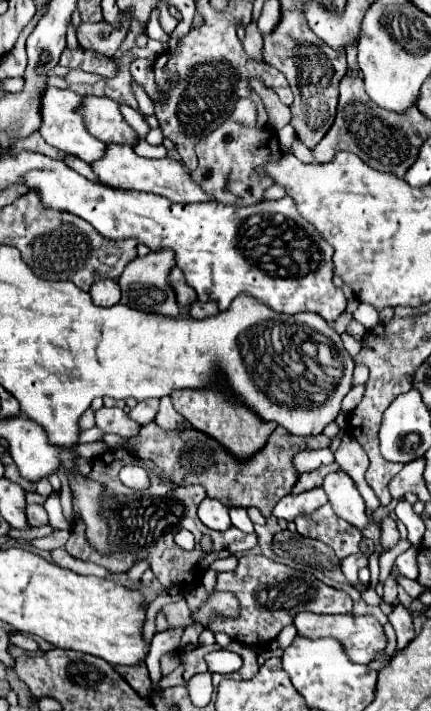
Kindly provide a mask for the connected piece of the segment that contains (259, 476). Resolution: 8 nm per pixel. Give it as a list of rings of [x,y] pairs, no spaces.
[[[148,423],[142,427],[138,437],[128,441],[128,453],[154,461],[176,485],[202,485],[208,497],[218,499],[226,507],[258,507],[262,515],[268,519],[272,515],[274,505],[292,491],[292,485],[298,481],[298,471],[294,469],[292,457],[304,449],[322,449],[330,447],[331,439],[324,435],[318,437],[296,437],[288,433],[284,427],[276,427],[270,435],[270,441],[262,451],[258,451],[248,461],[232,461],[234,457],[220,447],[212,437],[196,431],[166,431],[156,423]]]

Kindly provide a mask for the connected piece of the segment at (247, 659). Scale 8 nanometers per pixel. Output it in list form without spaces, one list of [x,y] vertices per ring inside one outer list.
[[[234,641],[234,643],[228,645],[228,649],[234,651],[234,653],[238,653],[242,657],[242,667],[234,675],[236,679],[252,679],[260,671],[260,665],[256,661],[256,655],[248,647],[244,647],[244,645],[240,645],[240,643]]]

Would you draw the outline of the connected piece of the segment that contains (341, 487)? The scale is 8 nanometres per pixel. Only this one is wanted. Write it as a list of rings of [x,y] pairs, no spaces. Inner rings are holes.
[[[344,471],[326,475],[322,487],[338,517],[344,517],[348,523],[356,525],[358,529],[364,529],[368,525],[368,519],[364,513],[366,509],[364,499],[360,497],[354,481]]]

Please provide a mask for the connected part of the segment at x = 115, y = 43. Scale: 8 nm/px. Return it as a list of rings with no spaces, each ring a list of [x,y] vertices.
[[[120,11],[122,24],[120,28],[111,28],[105,20],[100,23],[81,23],[76,30],[77,40],[84,49],[94,49],[107,57],[113,57],[123,42],[132,19],[130,14]]]

